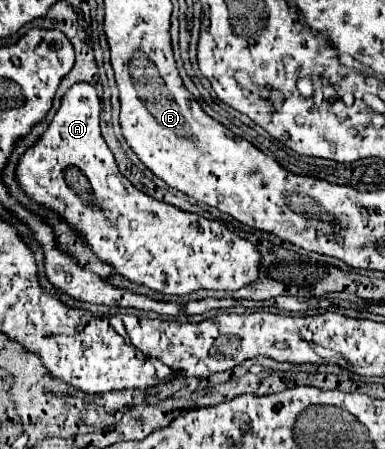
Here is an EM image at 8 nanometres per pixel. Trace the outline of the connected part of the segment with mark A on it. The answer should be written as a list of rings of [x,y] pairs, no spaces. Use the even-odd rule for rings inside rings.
[[[76,84],[64,96],[60,110],[56,112],[52,124],[38,140],[38,144],[20,158],[16,176],[22,190],[34,198],[38,204],[54,210],[62,216],[76,232],[84,236],[86,246],[106,264],[110,264],[116,272],[126,276],[130,282],[144,284],[152,290],[164,294],[190,294],[200,288],[204,290],[238,290],[246,284],[252,284],[258,278],[258,264],[260,252],[248,240],[240,238],[238,234],[230,232],[224,224],[206,220],[198,214],[182,212],[172,204],[154,200],[144,192],[136,190],[120,172],[114,162],[114,156],[100,134],[100,100],[96,96],[94,86],[90,84]],[[76,168],[86,180],[90,190],[76,192],[66,182],[66,170]]]

